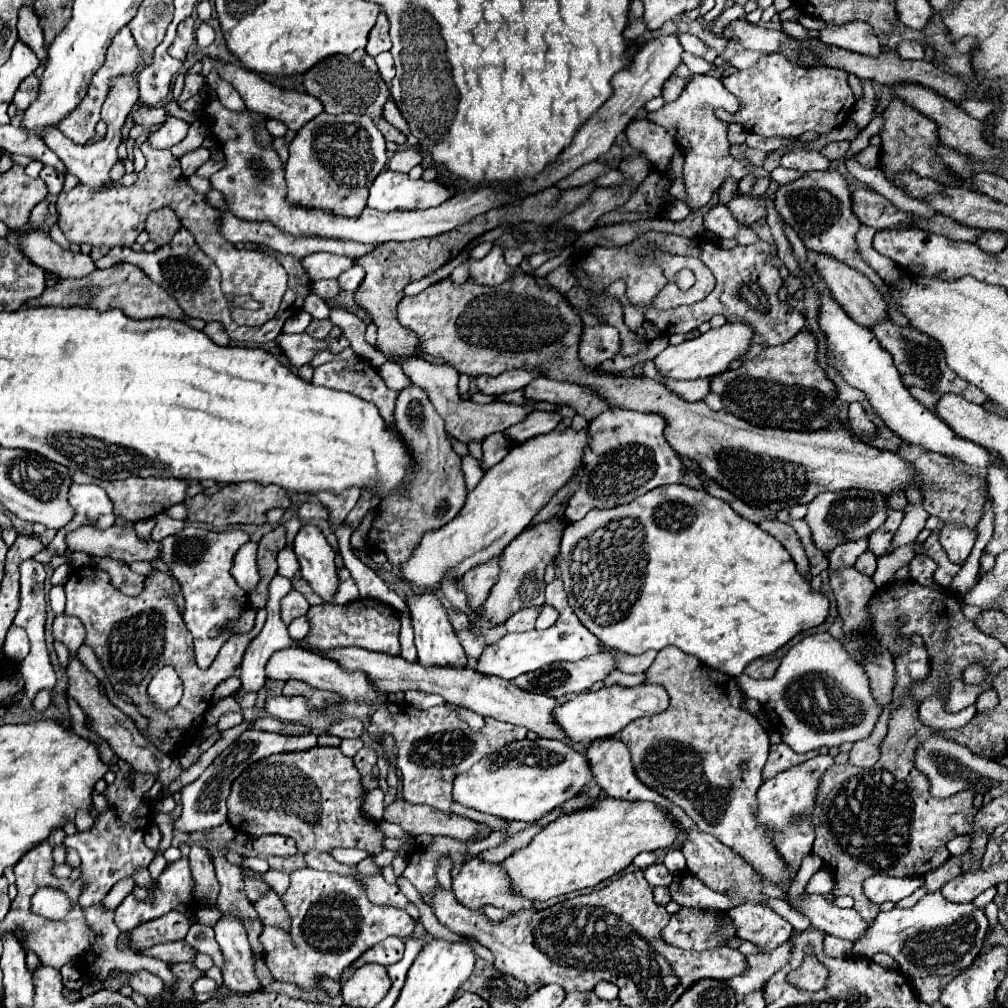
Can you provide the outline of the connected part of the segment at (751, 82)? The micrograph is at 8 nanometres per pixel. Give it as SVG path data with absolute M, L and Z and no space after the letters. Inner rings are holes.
M763 55L753 67L725 77L723 85L741 99L743 111L729 114L717 109L715 115L725 123L739 123L761 137L801 137L807 131L829 133L847 121L847 113L855 103L845 71L795 67L783 55Z

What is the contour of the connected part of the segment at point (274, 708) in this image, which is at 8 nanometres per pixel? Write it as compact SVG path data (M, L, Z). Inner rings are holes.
M281 695L281 697L271 697L265 703L265 711L267 711L267 715L271 715L275 719L295 723L295 721L307 717L309 713L313 713L315 709L303 697L283 697Z

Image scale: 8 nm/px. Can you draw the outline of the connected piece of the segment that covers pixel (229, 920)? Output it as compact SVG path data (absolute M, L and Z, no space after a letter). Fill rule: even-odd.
M223 915L215 925L215 939L227 955L227 969L223 969L223 985L233 993L261 991L255 975L255 959L243 923L231 915Z

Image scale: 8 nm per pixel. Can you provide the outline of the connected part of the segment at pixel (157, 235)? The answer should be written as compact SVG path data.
M163 207L149 215L145 231L149 233L151 241L157 243L157 247L163 247L173 239L173 235L179 231L179 227L181 227L179 217L169 207Z

